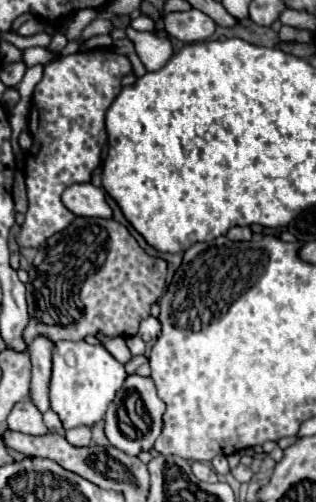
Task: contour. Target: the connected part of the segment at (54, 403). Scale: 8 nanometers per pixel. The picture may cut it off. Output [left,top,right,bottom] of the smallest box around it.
[49,341,125,429]

